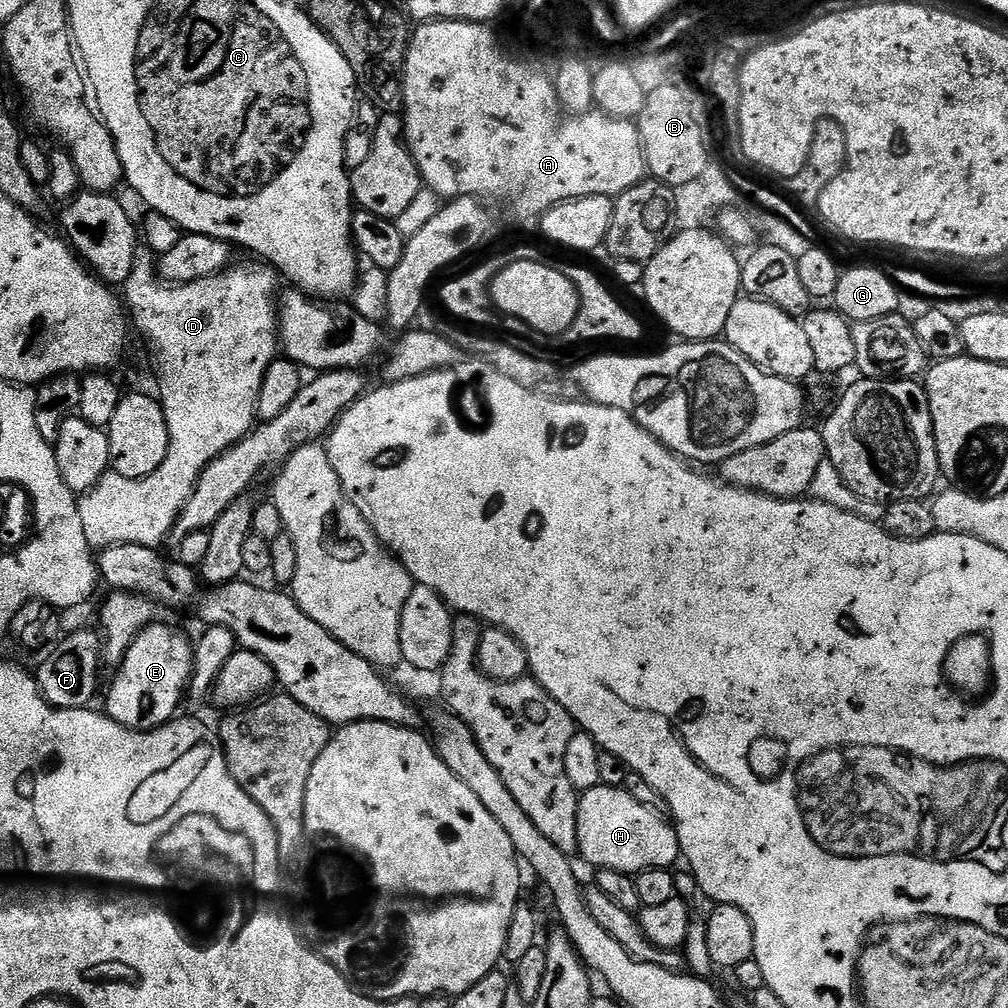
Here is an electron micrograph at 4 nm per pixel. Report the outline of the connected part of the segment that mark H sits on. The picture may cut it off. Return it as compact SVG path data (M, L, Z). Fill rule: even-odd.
M601 783L597 788L586 790L580 796L578 842L578 856L586 863L593 864L593 869L596 870L635 874L647 868L671 869L672 863L681 859L680 839L676 837L675 827L664 816L646 810L646 806L642 806L642 802L638 802L624 788L608 788Z

